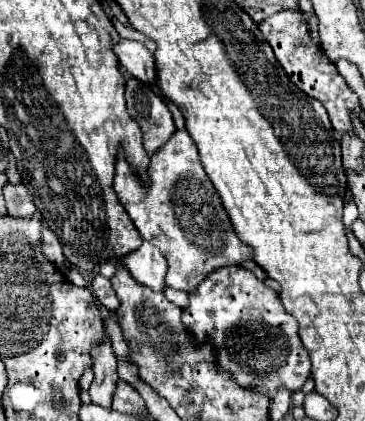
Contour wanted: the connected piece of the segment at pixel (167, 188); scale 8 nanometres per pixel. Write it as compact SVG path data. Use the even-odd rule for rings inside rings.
M186 129L174 131L166 145L152 153L148 183L140 179L124 149L120 149L114 191L142 239L158 245L168 259L166 285L172 289L190 291L216 267L238 265L242 259L252 259L252 247L236 237L214 185L200 165L196 143L190 139Z

